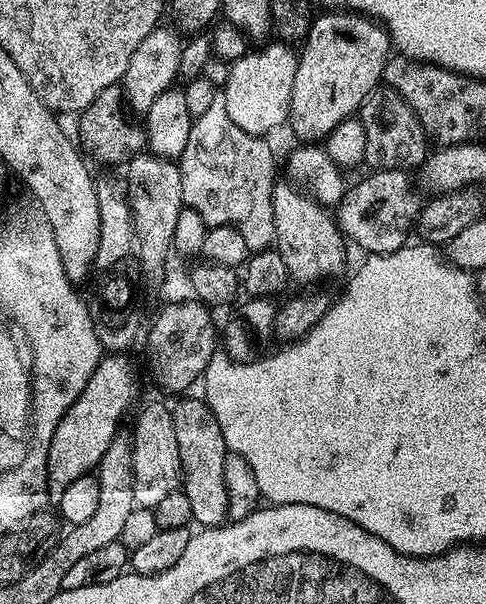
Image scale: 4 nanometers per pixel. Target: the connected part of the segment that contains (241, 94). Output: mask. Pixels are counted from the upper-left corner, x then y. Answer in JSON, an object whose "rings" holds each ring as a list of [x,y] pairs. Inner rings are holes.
{"rings":[[[284,42],[266,43],[258,52],[249,50],[229,64],[229,77],[223,87],[227,112],[235,125],[247,134],[268,137],[289,119],[291,86],[295,86],[298,53]]]}

